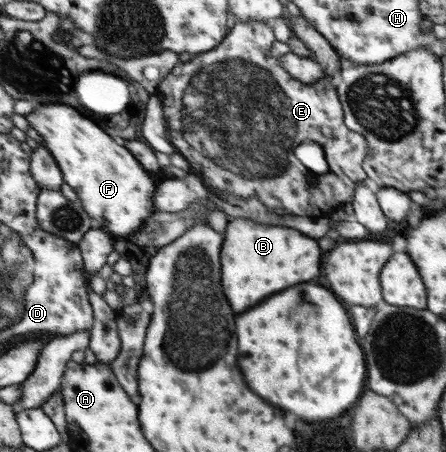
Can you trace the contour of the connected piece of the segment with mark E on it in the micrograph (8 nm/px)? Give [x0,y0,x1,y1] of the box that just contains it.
[156,21,370,218]

